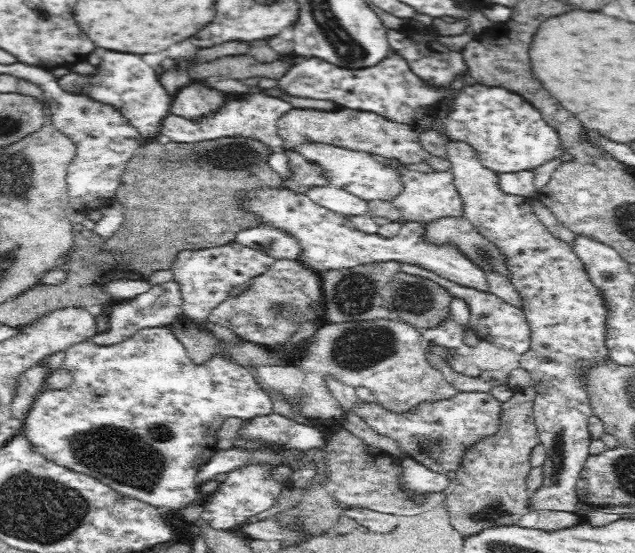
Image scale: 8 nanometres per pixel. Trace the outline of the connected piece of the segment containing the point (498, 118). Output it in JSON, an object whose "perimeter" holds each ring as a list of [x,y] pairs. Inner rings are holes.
{"perimeter":[[[390,50],[387,58],[377,66],[367,70],[341,70],[330,62],[317,57],[302,57],[292,62],[286,74],[279,79],[278,87],[285,93],[295,97],[305,97],[315,100],[328,100],[335,106],[341,104],[351,111],[374,113],[391,122],[409,126],[413,133],[419,135],[427,130],[437,132],[447,138],[448,142],[460,143],[471,147],[481,161],[481,164],[493,172],[509,174],[522,170],[538,169],[559,155],[563,148],[562,140],[556,128],[548,123],[542,112],[525,98],[511,89],[501,86],[485,86],[483,84],[463,84],[461,88],[453,86],[436,86],[420,78],[410,68],[410,63],[396,50]]]}

